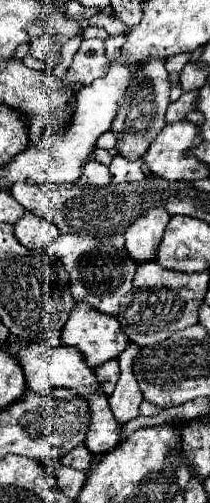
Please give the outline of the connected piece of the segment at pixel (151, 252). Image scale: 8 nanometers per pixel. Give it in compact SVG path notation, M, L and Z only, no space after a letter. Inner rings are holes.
M151 209L135 221L125 233L125 251L135 263L155 259L159 241L165 233L171 215L163 209Z

